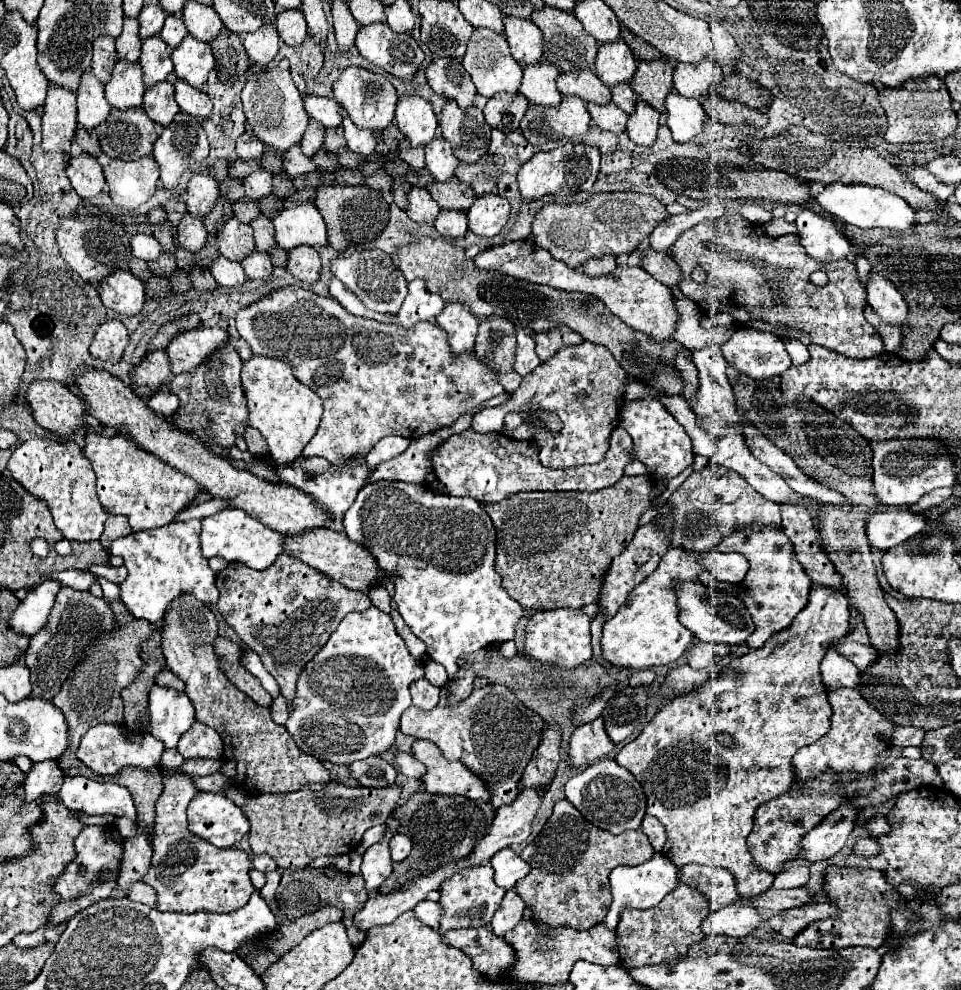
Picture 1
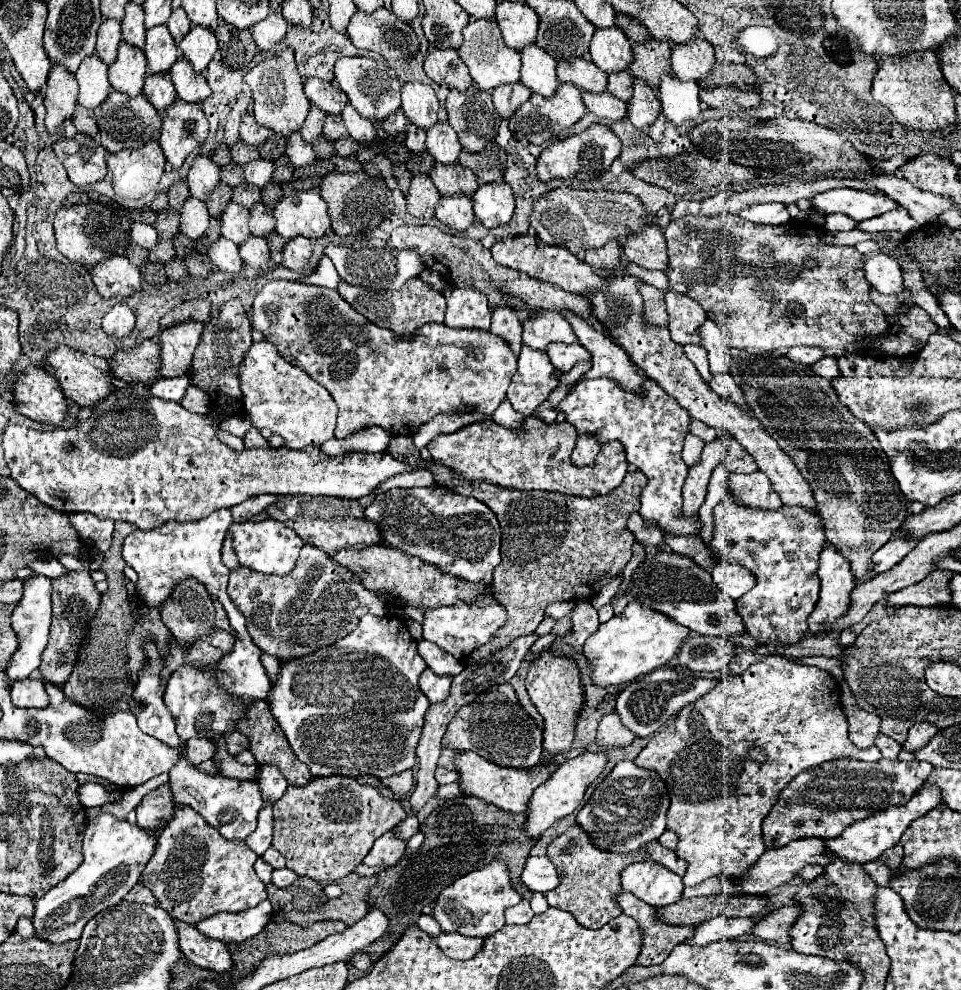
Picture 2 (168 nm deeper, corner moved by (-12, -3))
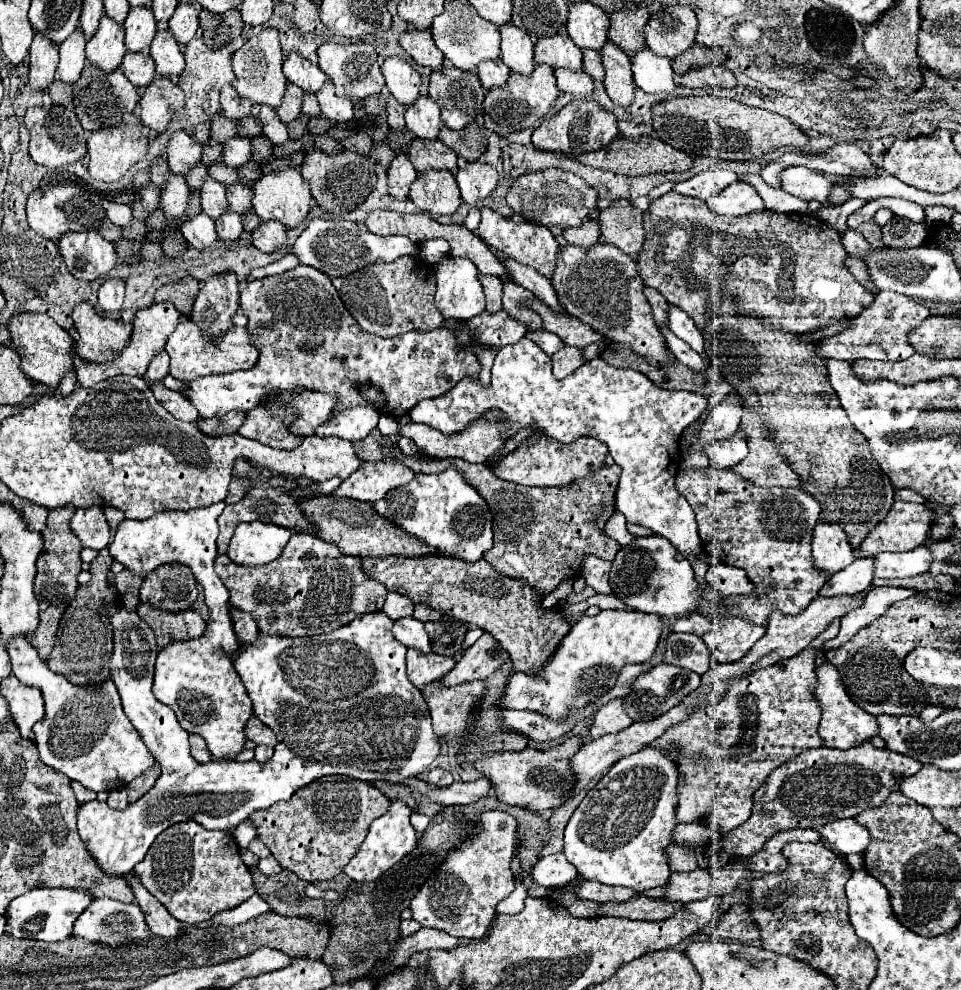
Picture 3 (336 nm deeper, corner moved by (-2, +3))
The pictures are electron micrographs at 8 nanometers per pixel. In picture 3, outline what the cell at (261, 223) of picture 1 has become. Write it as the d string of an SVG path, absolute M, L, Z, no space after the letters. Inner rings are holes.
M235 182L231 186L227 186L227 202L229 202L229 210L237 212L237 214L245 214L251 208L251 198L253 192L249 186Z

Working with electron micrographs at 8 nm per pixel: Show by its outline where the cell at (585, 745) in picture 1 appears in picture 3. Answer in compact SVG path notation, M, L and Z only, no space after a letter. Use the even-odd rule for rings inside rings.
M611 700L597 712L589 734L591 734L591 738L599 738L603 734L613 734L613 732L625 730L631 724L633 724L633 720L623 708L623 700Z

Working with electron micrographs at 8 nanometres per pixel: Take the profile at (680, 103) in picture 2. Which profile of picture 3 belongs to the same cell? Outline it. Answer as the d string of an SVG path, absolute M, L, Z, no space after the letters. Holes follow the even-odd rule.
M643 48L635 56L631 56L631 72L635 84L645 92L665 92L669 96L675 94L675 80L671 60L663 56L655 56L649 48Z

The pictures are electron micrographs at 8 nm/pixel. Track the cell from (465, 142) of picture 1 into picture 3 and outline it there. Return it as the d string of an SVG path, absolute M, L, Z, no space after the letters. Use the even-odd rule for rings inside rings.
M459 68L433 70L429 96L439 104L441 120L451 130L461 130L483 112L485 90L475 72L459 72Z

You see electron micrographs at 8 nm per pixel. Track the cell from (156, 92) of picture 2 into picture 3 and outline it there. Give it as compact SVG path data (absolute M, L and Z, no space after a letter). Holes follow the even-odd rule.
M127 52L123 56L121 68L129 82L137 88L145 88L149 82L155 80L155 64L145 52Z

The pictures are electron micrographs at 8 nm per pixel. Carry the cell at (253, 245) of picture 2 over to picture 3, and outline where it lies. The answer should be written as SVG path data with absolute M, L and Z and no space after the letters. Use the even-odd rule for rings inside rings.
M227 210L219 220L215 220L215 228L217 228L217 234L219 238L227 240L227 242L233 242L239 238L239 234L243 232L243 224L241 224L241 216Z

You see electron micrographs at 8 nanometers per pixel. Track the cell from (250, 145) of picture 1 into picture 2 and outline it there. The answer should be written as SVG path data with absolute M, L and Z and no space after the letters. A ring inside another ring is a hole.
M251 114L243 116L243 122L241 122L241 128L239 128L239 134L241 134L241 140L249 146L261 146L265 144L265 138L269 138L269 130L267 128L261 128L255 118Z

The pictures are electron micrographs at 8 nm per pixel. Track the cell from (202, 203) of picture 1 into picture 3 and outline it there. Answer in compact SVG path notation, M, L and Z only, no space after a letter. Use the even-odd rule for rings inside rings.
M173 132L167 144L167 162L171 172L187 174L201 160L201 144L187 132Z

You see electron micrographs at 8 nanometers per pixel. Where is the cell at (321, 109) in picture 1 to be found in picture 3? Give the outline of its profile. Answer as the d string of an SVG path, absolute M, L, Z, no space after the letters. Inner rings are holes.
M289 52L287 58L283 60L283 74L287 76L289 82L297 84L305 92L317 92L327 76L309 60L305 60L299 52Z

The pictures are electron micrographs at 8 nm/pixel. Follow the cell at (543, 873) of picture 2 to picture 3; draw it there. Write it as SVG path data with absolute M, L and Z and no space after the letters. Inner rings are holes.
M563 852L539 858L531 874L533 880L545 888L561 888L577 878L575 866L565 858Z

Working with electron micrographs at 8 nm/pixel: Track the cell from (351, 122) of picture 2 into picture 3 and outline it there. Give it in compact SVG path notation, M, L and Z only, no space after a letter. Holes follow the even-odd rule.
M327 80L315 96L319 100L319 108L321 108L321 114L325 118L329 118L337 124L349 122L353 118L353 102L343 98L343 96L337 96L335 86L331 84L331 80Z

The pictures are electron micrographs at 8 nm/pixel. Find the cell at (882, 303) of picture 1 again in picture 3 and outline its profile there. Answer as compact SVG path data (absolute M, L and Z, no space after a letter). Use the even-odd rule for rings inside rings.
M847 228L843 234L841 234L841 244L845 246L845 250L849 254L857 254L861 258L867 256L869 252L869 242L863 238L863 234L859 230L851 230Z

